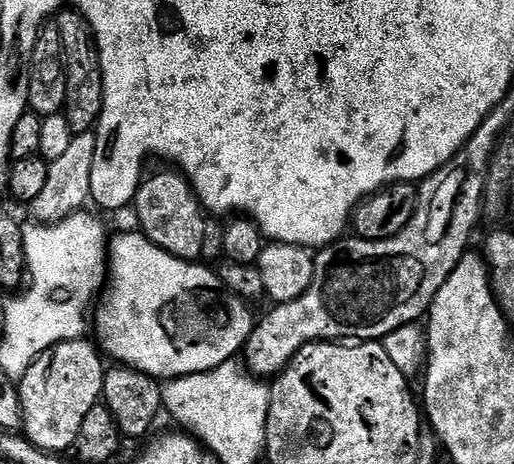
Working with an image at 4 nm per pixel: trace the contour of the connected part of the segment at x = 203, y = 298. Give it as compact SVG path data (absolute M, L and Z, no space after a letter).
M142 232L135 233L120 234L117 238L115 235L110 242L110 281L106 286L106 294L108 290L108 302L102 303L103 301L101 301L94 310L94 334L96 330L97 336L95 335L95 337L98 339L99 349L109 359L112 357L111 361L113 363L133 366L134 369L146 372L151 378L157 380L185 378L191 374L201 374L233 361L243 351L244 345L248 343L248 337L252 335L254 317L252 318L252 310L248 307L251 305L245 299L239 298L238 295L231 294L230 291L225 290L224 281L220 279L219 273L215 269L209 268L204 264L193 264L187 258L175 258L170 252L166 252L162 248L155 246Z

